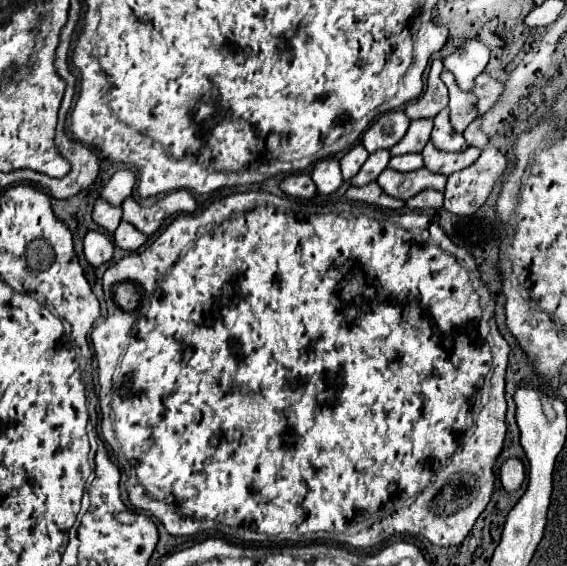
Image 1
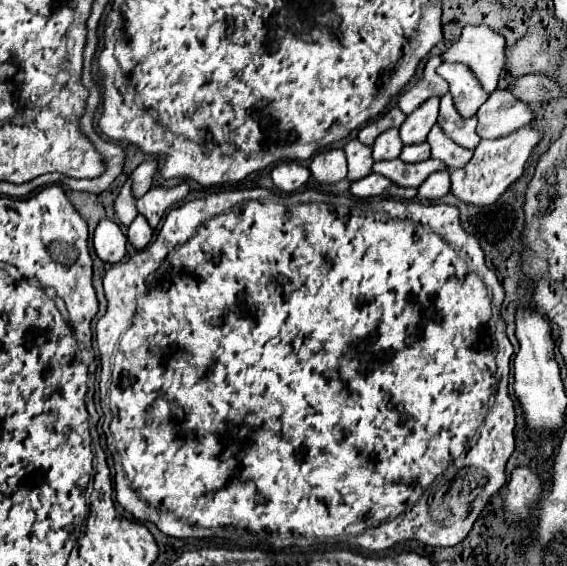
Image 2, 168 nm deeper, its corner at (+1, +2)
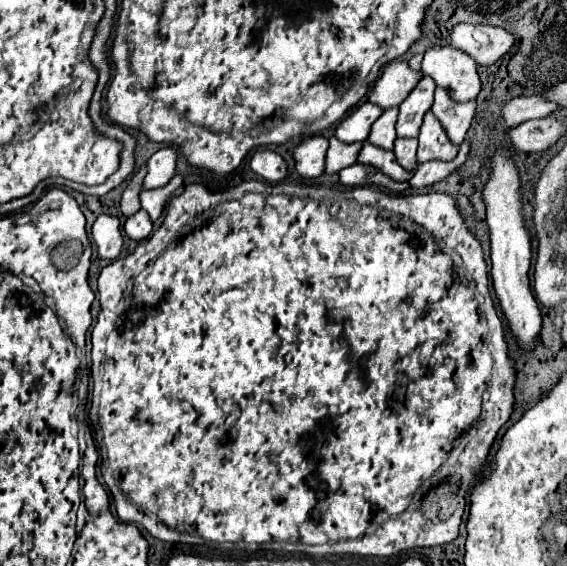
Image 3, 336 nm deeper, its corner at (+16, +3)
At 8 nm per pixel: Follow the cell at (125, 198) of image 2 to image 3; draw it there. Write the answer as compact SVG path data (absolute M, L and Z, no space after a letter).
M146 167L136 169L136 173L132 175L132 181L130 181L130 185L128 185L128 189L126 189L124 195L122 195L120 209L122 209L122 213L124 213L126 217L130 217L130 215L134 215L134 213L138 213L138 211L142 209L142 205L140 205L140 191L142 191L142 181L144 181L146 173L148 173Z

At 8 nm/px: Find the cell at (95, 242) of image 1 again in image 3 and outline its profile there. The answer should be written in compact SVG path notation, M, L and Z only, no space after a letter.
M100 215L92 225L92 237L100 259L116 259L124 245L124 233L116 215Z

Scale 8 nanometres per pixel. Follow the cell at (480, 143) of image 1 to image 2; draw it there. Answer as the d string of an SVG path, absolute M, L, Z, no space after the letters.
M493 90L487 102L477 110L477 134L481 138L501 138L527 126L533 112L507 90Z

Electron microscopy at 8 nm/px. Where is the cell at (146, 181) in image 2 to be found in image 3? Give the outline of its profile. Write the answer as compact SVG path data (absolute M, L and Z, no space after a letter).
M162 147L148 161L148 177L144 179L144 189L164 187L176 175L178 153L172 147Z

